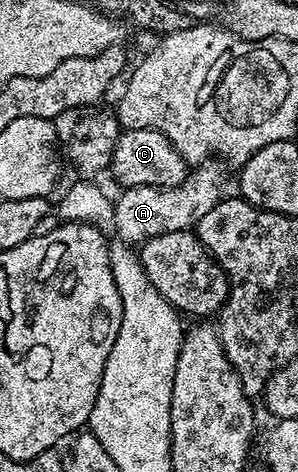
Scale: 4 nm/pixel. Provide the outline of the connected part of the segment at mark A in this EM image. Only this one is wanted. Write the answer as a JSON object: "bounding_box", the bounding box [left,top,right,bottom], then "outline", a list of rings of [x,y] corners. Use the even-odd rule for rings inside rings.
{"bounding_box":[114,164,224,244],"outline":[[[200,164],[189,173],[188,179],[180,186],[129,186],[123,191],[124,194],[114,202],[116,211],[116,220],[114,223],[115,237],[125,244],[141,244],[150,240],[154,236],[161,236],[162,233],[178,232],[179,230],[187,230],[195,227],[198,220],[202,220],[202,216],[206,216],[206,212],[210,212],[210,208],[214,208],[214,204],[218,204],[222,197],[220,185],[223,184],[224,178],[220,175],[220,170],[213,164]]]}

